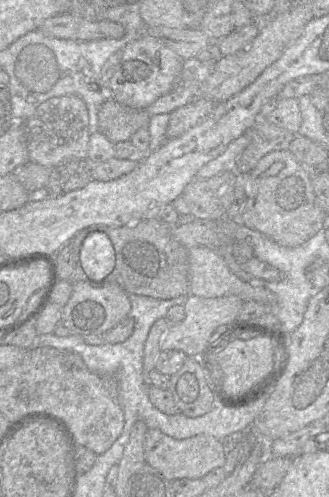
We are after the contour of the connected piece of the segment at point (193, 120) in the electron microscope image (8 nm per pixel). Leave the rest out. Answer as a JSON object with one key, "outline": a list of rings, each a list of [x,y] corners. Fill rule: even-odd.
{"outline":[[[196,98],[169,114],[166,131],[168,139],[178,138],[202,122],[215,108],[217,102]]]}

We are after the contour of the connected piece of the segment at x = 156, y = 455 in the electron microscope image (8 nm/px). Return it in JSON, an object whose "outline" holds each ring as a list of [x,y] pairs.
{"outline":[[[148,429],[144,442],[145,462],[158,470],[168,481],[202,479],[215,468],[223,467],[227,456],[226,445],[210,435],[196,435],[177,440],[158,429]]]}

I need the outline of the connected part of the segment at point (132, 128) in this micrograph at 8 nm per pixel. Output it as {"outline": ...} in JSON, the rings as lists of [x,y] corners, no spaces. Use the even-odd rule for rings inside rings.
{"outline":[[[112,98],[99,108],[99,132],[114,144],[129,141],[137,130],[148,126],[150,118],[145,109],[130,108]]]}

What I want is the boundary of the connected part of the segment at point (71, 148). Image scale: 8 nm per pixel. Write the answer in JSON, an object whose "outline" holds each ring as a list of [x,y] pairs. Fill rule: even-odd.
{"outline":[[[76,95],[50,98],[23,122],[29,161],[52,169],[72,159],[86,159],[89,149],[89,113],[85,102]]]}

